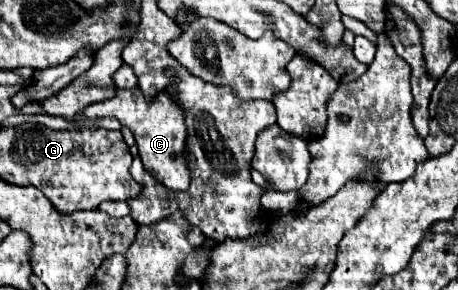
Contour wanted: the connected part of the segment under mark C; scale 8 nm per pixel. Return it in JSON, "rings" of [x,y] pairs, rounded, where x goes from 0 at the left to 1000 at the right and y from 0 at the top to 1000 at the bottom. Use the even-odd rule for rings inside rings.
{"rings":[[[260,303],[242,345],[199,359],[199,372],[190,372],[190,386],[181,386],[181,400],[164,400],[164,414],[151,414],[151,421],[172,421],[181,407],[225,407],[225,400],[255,407],[269,434],[286,441],[286,455],[299,483],[303,538],[312,552],[317,586],[347,634],[365,641],[369,655],[408,655],[413,648],[417,600],[413,600],[413,572],[404,552],[404,476],[408,476],[404,400],[400,400],[400,379],[391,372],[391,352],[369,317],[352,317],[352,324],[334,331],[330,345],[321,345],[303,317],[303,303],[286,303],[286,310]]]}

